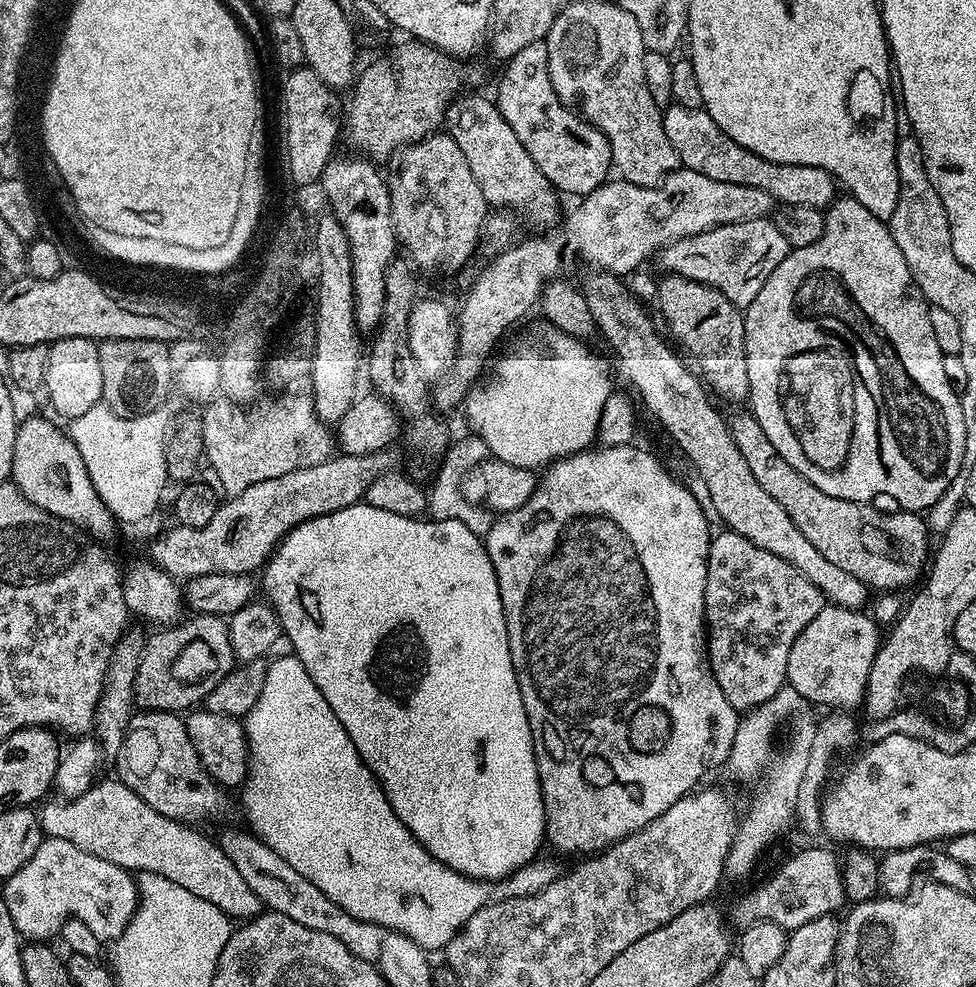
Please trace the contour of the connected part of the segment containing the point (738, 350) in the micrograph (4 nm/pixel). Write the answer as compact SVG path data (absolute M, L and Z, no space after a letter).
M671 274L663 279L656 296L660 299L660 312L672 331L671 339L696 359L695 367L713 393L716 391L724 400L747 401L750 370L746 370L744 312L708 284Z

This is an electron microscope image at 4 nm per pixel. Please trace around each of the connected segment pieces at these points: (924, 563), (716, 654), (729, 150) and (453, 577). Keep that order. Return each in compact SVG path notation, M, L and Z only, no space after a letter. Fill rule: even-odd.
M755 418L736 420L736 444L744 444L744 448L748 448L746 462L750 468L756 468L764 480L772 480L772 476L776 476L776 480L772 480L770 498L780 496L778 506L790 514L794 526L798 526L798 530L810 538L818 554L834 562L834 566L846 570L846 574L854 574L854 578L872 590L900 590L896 588L904 588L925 575L930 564L930 529L923 515L907 510L883 512L882 509L875 508L877 505L872 502L859 504L834 498L830 494L822 494L814 482L804 484L806 478L801 478L800 484L792 484L792 488L780 488L778 450L772 452L774 448L768 448L768 452L756 452L756 444L752 444L748 436L756 436ZM768 468L772 468L772 472L768 472ZM776 488L780 488L780 492L776 492Z
M723 530L711 537L708 545L708 573L706 574L706 594L704 595L704 618L706 621L706 651L708 664L712 667L726 702L734 706L737 713L747 714L760 704L765 704L780 688L785 687L790 662L790 646L814 622L814 618L824 607L824 595L790 562L754 546L750 538L731 530Z
M673 103L663 109L663 114L666 138L670 138L670 146L674 146L683 167L698 174L706 174L706 178L714 178L717 182L734 182L734 186L754 186L754 190L766 190L766 194L770 194L773 201L781 205L824 210L837 199L837 181L826 170L818 166L790 166L782 162L770 162L746 150L746 146L738 146L738 142L727 136L703 108L687 108Z
M361 502L350 506L346 510L338 510L329 516L319 516L313 520L307 520L304 524L293 528L284 537L282 546L277 547L268 563L264 565L262 575L264 575L264 584L268 587L269 597L267 596L267 599L272 607L276 609L276 617L280 620L283 635L286 637L286 640L288 636L289 642L292 643L291 651L302 662L302 666L306 666L306 672L310 674L314 686L318 686L318 690L322 690L322 698L326 698L326 702L330 702L334 714L338 714L338 722L342 722L346 734L350 734L350 742L354 742L354 746L358 750L364 765L376 775L376 780L382 786L382 790L386 794L394 814L398 814L398 818L407 826L410 834L414 834L414 838L418 838L420 845L431 856L438 858L440 862L450 866L456 872L469 876L471 880L499 882L511 876L513 872L517 872L518 869L529 867L533 863L531 860L539 854L540 847L545 847L546 844L544 794L540 785L540 771L536 765L536 741L532 738L530 722L526 718L526 706L520 693L518 678L516 677L516 667L512 664L512 655L508 645L508 631L506 630L506 618L504 617L504 607L502 606L502 594L498 588L496 571L490 562L490 554L484 548L481 537L473 533L461 521L438 521L431 518L399 516L398 514L390 514L390 510L378 510L374 506L367 504L367 502Z

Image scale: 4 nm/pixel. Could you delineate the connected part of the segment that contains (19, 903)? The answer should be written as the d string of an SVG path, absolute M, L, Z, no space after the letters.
M52 836L41 839L30 862L3 884L2 898L8 904L14 926L28 942L48 942L59 937L62 926L71 919L86 922L101 942L114 942L126 930L138 903L131 871Z

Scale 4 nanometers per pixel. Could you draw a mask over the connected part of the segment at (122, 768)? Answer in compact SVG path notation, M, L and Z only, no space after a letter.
M140 710L132 715L114 767L122 783L166 818L196 822L220 816L228 808L225 789L208 776L194 750L194 742L190 742L184 720L175 712Z

